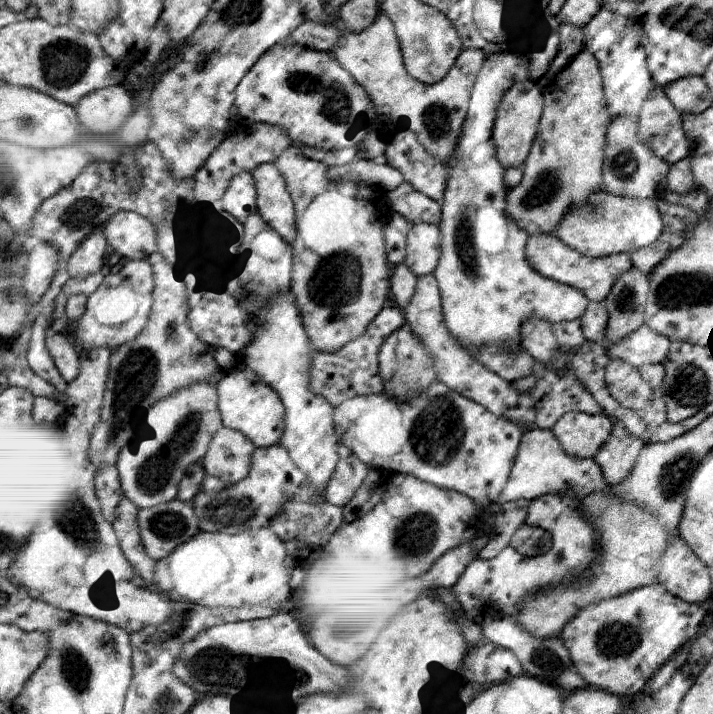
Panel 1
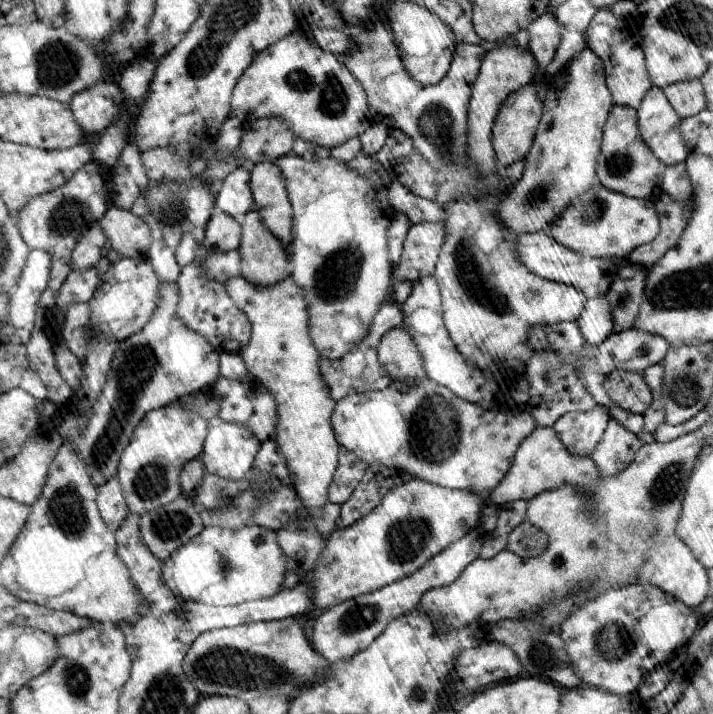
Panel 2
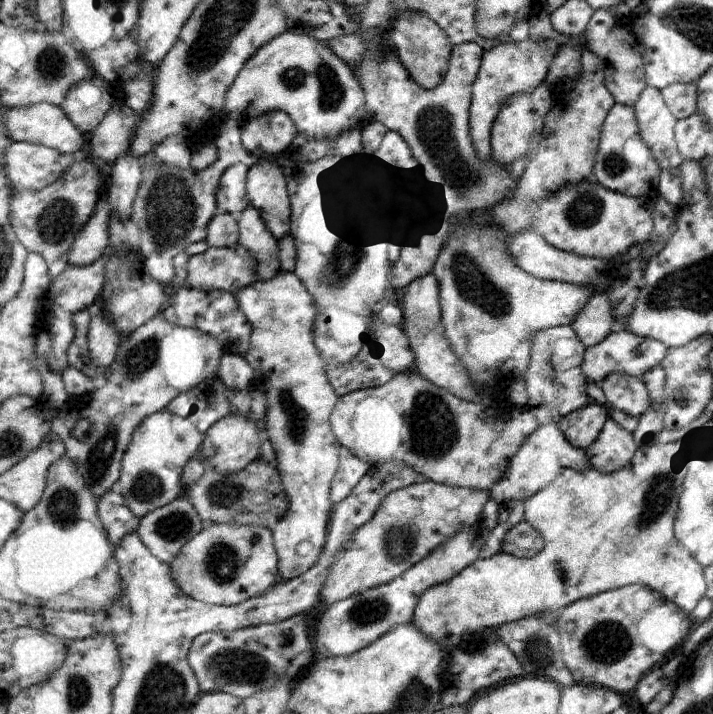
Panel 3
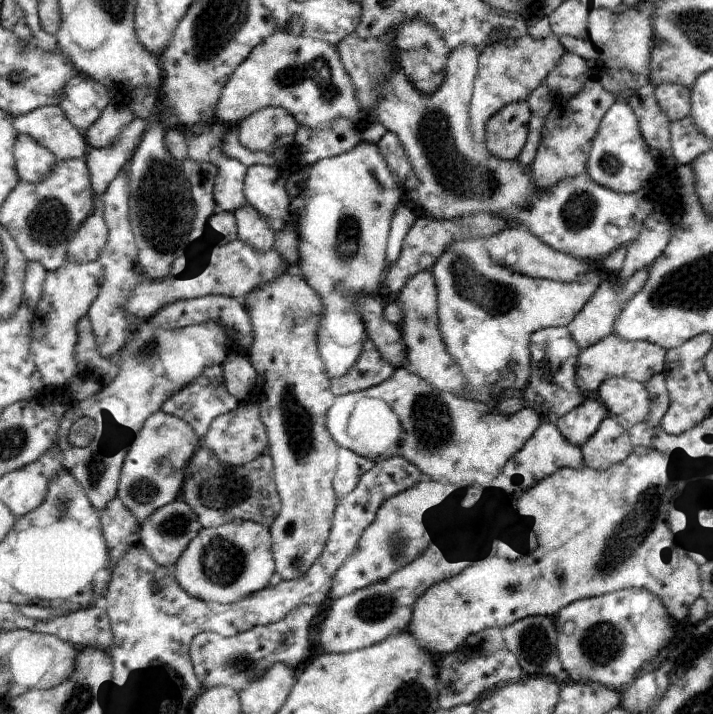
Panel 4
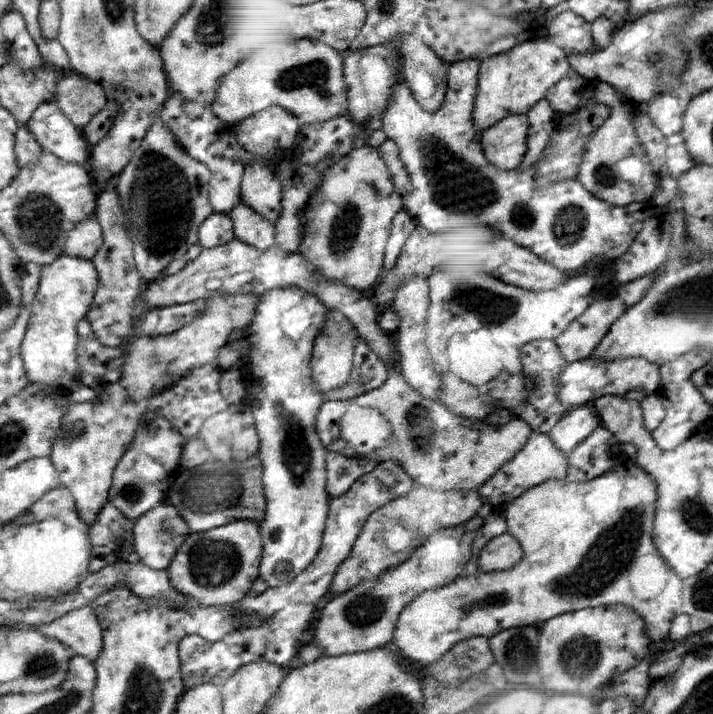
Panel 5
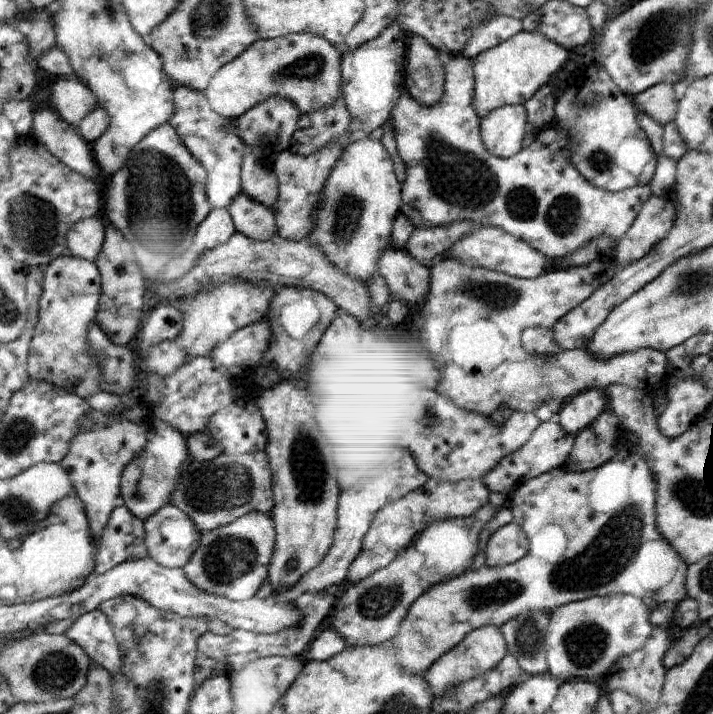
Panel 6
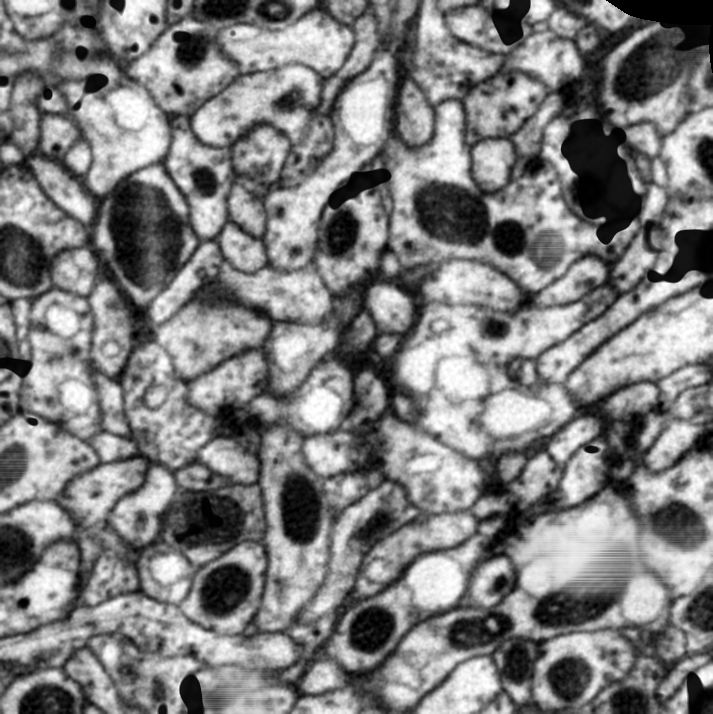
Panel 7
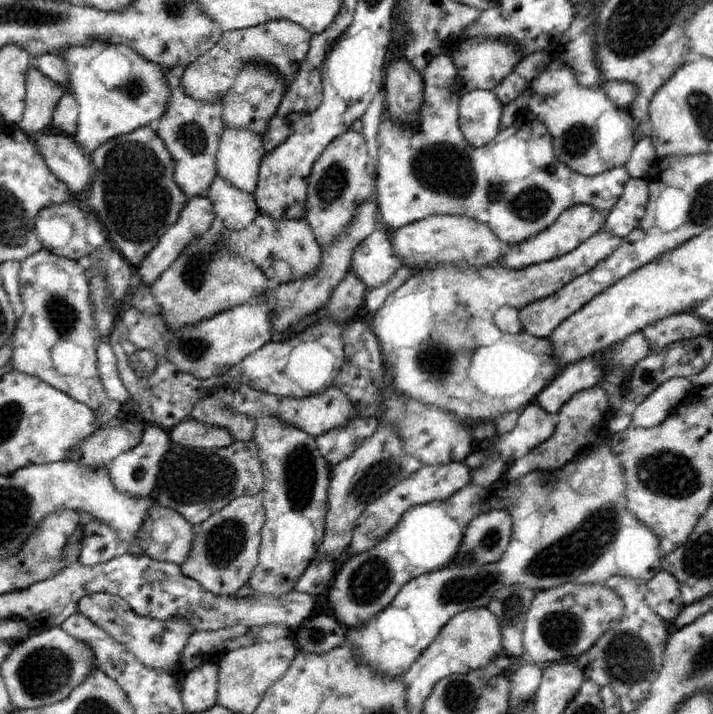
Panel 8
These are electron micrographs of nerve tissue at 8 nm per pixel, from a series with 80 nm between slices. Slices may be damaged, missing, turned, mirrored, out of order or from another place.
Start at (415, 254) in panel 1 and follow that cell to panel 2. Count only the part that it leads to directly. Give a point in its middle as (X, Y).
(419, 258)

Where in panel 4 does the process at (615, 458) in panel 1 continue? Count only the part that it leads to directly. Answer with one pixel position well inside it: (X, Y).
(612, 444)

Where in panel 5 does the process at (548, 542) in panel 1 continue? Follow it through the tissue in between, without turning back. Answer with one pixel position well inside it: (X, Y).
(503, 552)

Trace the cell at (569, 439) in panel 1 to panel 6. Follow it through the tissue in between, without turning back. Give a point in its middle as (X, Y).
(580, 412)

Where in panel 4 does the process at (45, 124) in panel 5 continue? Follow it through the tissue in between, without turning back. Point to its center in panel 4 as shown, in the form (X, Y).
(48, 125)

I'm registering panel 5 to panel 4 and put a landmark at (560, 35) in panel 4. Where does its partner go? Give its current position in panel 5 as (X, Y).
(563, 47)

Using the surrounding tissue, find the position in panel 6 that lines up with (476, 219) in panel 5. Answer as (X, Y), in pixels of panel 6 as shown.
(478, 209)

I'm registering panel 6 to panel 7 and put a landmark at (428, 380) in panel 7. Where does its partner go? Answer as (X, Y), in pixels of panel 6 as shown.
(437, 346)

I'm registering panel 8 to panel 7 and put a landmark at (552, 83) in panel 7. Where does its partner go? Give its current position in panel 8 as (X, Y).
(541, 35)

